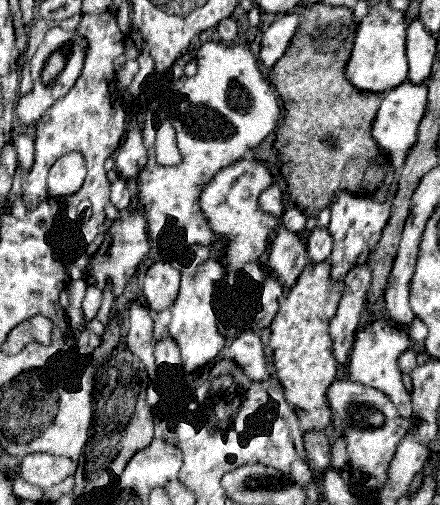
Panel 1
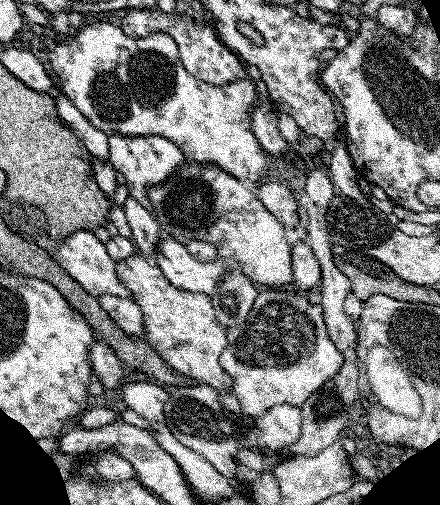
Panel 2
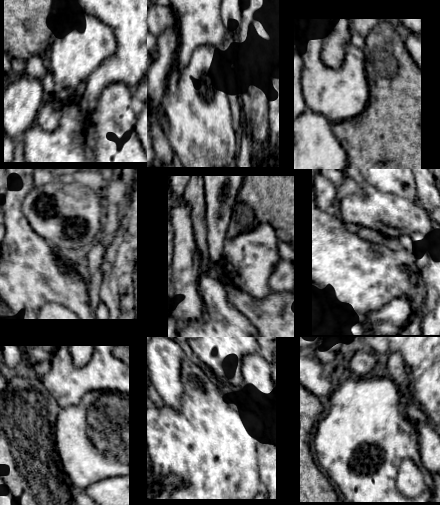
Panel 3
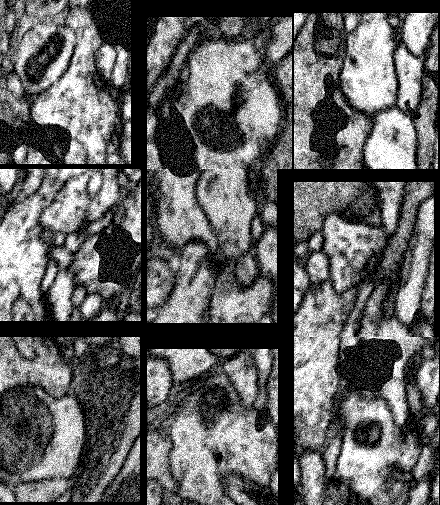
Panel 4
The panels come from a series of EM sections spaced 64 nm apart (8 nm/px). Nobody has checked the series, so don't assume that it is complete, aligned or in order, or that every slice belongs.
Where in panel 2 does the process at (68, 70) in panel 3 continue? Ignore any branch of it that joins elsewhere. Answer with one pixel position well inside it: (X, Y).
(141, 162)

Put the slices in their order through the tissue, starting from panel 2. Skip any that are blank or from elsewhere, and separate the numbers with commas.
2, 1, 4, 3

